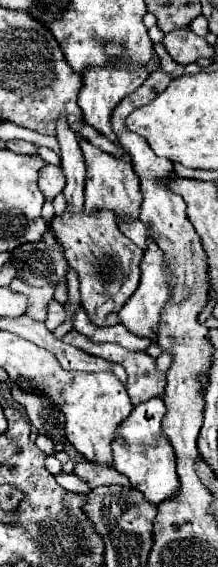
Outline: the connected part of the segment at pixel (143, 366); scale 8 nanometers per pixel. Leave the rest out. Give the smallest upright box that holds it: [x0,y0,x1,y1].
[62,329,166,405]

